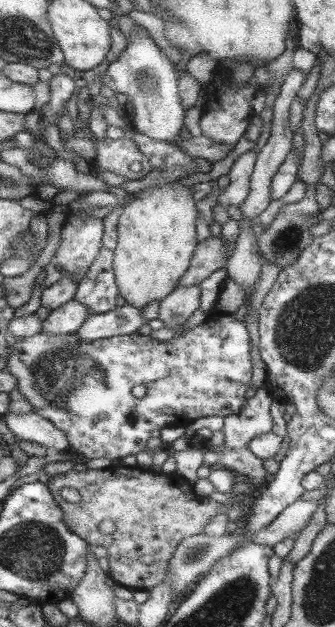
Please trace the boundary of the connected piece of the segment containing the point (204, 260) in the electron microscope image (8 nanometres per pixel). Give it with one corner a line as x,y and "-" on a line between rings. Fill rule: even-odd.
221,236
208,237
199,242
197,251
193,253
193,259
186,273
177,286
196,286
208,278
214,271
222,269
228,263
226,250
222,246

